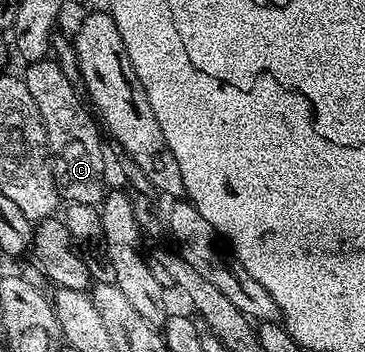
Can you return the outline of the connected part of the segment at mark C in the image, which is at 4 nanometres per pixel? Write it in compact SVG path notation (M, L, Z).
M53 59L31 61L25 68L26 86L32 94L32 99L36 99L36 107L40 107L40 119L46 125L50 155L54 163L54 182L59 198L66 203L101 206L108 186L106 157L102 154L103 134L100 132L99 122L92 116L83 94L74 90L69 75Z

